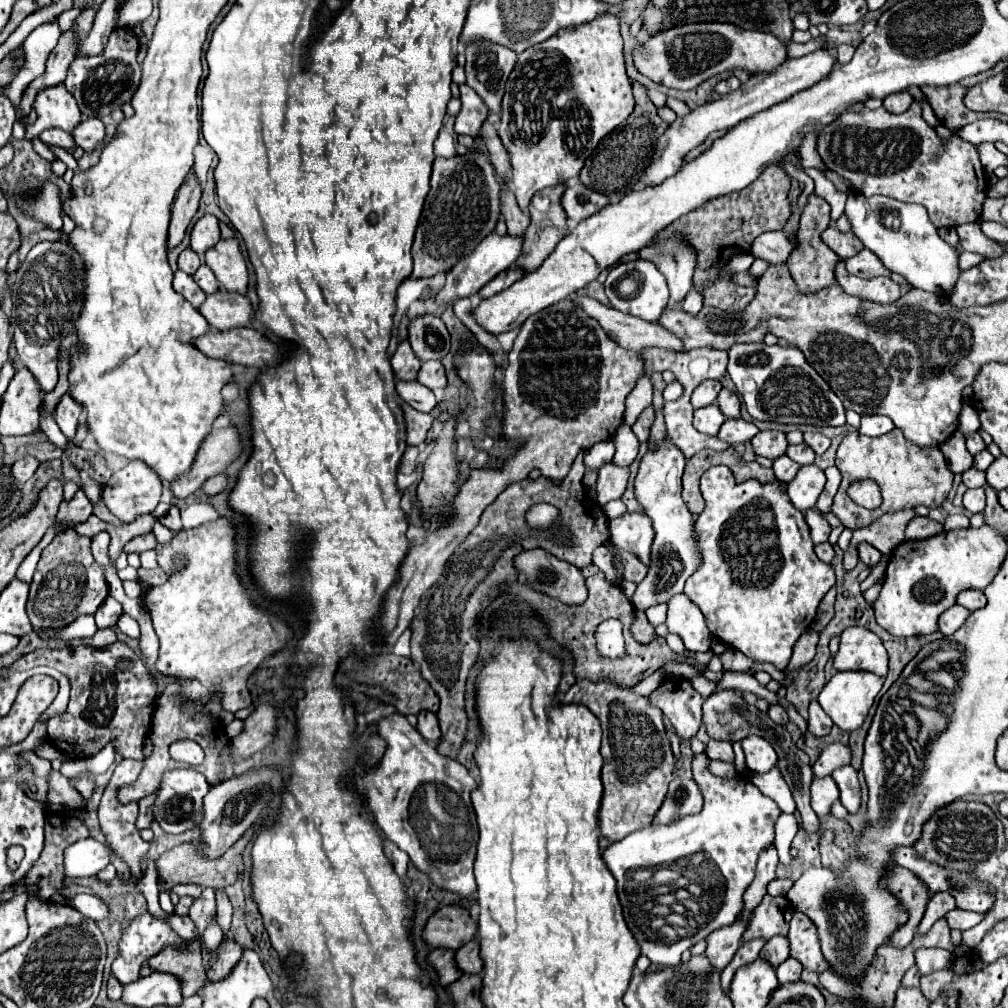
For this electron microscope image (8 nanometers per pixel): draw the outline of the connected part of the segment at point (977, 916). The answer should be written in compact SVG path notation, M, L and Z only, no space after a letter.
M954 908L952 912L948 912L946 922L948 922L950 929L966 931L972 926L976 926L982 918L984 918L984 914L980 914L980 912L966 912L966 910Z

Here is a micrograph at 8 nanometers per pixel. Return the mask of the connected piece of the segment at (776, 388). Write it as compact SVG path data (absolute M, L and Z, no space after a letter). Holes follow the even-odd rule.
M734 344L730 350L728 374L736 384L736 392L746 404L748 414L762 422L780 424L812 424L812 426L844 426L844 406L818 372L804 360L796 346L766 344ZM764 388L764 396L760 396Z

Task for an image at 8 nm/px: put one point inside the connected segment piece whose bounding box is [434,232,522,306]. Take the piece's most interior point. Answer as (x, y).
(494, 254)

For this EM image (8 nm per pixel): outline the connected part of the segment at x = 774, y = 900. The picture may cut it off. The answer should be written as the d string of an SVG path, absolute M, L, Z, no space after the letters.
M766 894L758 908L752 910L748 920L748 928L742 936L742 942L764 938L770 940L774 936L788 936L788 922L792 918L794 908L788 904L784 896Z

